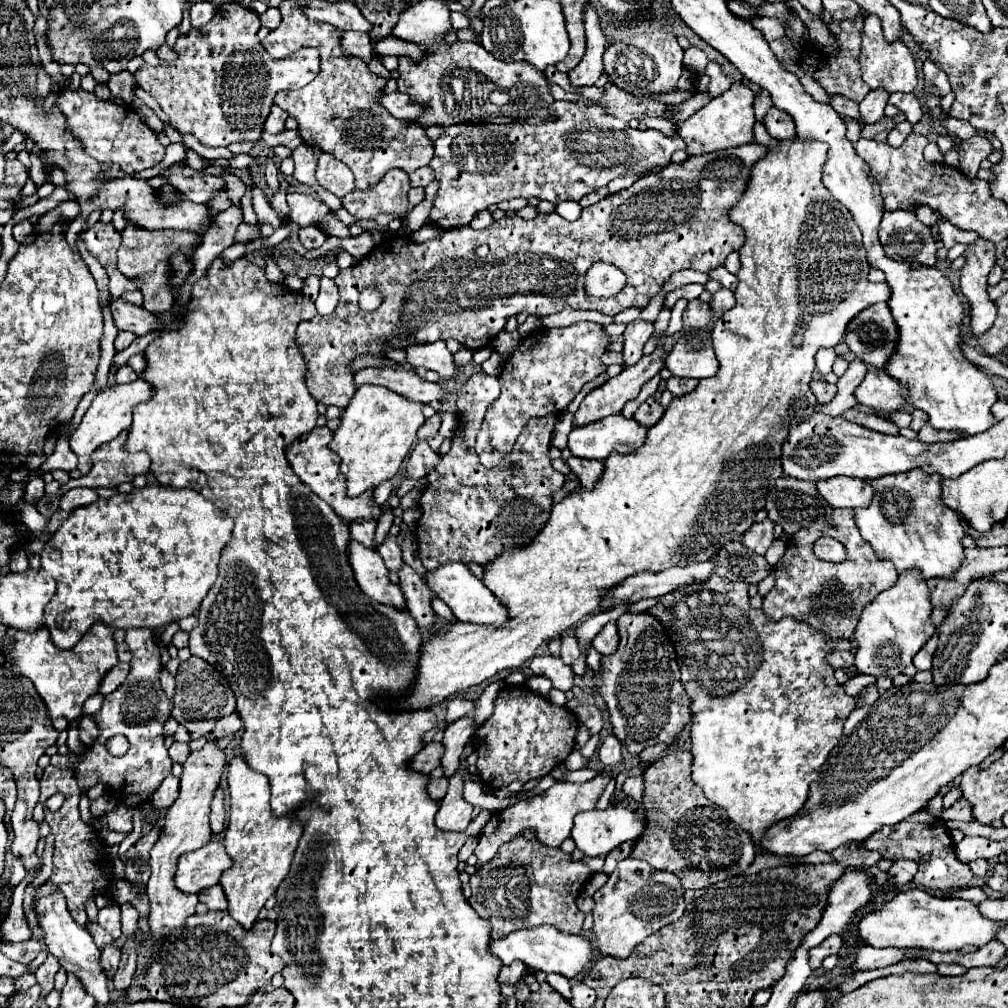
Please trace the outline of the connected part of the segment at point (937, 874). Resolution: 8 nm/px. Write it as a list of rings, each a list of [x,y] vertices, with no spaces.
[[[918,810],[916,814],[910,814],[904,822],[898,822],[896,826],[884,826],[884,830],[876,830],[876,834],[872,834],[868,842],[860,842],[858,848],[876,850],[882,854],[884,860],[900,860],[900,858],[916,860],[918,872],[914,876],[914,884],[924,890],[956,892],[960,888],[966,888],[974,878],[970,866],[958,860],[952,836],[944,820],[932,816],[926,810]]]

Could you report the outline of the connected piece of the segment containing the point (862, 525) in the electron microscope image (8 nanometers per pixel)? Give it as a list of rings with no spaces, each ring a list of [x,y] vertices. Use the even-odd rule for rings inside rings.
[[[916,468],[916,470],[904,472],[904,474],[890,474],[890,476],[882,476],[882,478],[868,480],[868,482],[872,482],[872,488],[876,490],[876,496],[874,496],[874,500],[872,500],[872,504],[870,504],[868,508],[858,508],[858,510],[856,510],[856,526],[858,526],[858,530],[860,530],[860,534],[862,534],[862,538],[874,548],[876,556],[878,556],[880,560],[890,560],[900,574],[906,572],[906,570],[916,568],[916,570],[920,570],[920,574],[922,574],[924,578],[954,578],[954,574],[956,574],[956,570],[960,568],[960,562],[962,562],[962,558],[964,558],[962,538],[964,538],[966,534],[964,534],[964,528],[960,526],[960,520],[958,520],[956,512],[954,512],[954,510],[948,510],[948,506],[944,506],[944,502],[940,502],[940,476],[938,476],[938,474],[926,474],[926,472],[922,472],[922,470]]]

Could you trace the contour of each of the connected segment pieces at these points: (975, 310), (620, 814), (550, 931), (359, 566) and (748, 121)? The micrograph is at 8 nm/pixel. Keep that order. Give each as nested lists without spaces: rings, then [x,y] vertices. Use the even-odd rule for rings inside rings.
[[[978,240],[966,250],[966,264],[960,276],[960,290],[970,304],[970,332],[980,336],[996,320],[996,304],[988,296],[988,272],[996,262],[996,248],[988,240]]]
[[[606,808],[580,812],[574,818],[572,838],[584,856],[602,856],[618,848],[626,840],[636,840],[644,830],[644,822],[628,808]]]
[[[536,926],[528,930],[516,930],[514,934],[506,938],[492,940],[490,948],[504,964],[512,964],[514,960],[520,960],[526,966],[532,966],[532,970],[542,970],[546,974],[556,972],[566,978],[580,976],[594,958],[594,946],[586,936],[560,934],[560,930],[556,930],[554,926]]]
[[[350,542],[348,556],[350,556],[356,582],[366,596],[370,596],[380,604],[394,606],[398,610],[406,608],[404,594],[400,594],[400,586],[390,582],[388,578],[390,572],[376,550],[360,546],[358,542]]]
[[[732,84],[724,94],[712,98],[704,108],[700,108],[696,114],[692,114],[686,122],[678,124],[678,134],[686,142],[688,154],[708,154],[716,150],[726,150],[742,144],[754,142],[754,110],[752,110],[754,94],[744,84]]]

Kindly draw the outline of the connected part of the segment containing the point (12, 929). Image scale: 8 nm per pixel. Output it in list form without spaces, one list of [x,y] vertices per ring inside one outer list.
[[[37,871],[29,872],[14,889],[10,914],[2,922],[2,932],[8,942],[24,942],[32,938],[32,930],[26,924],[26,916],[24,916],[23,900],[26,887],[38,874]]]

